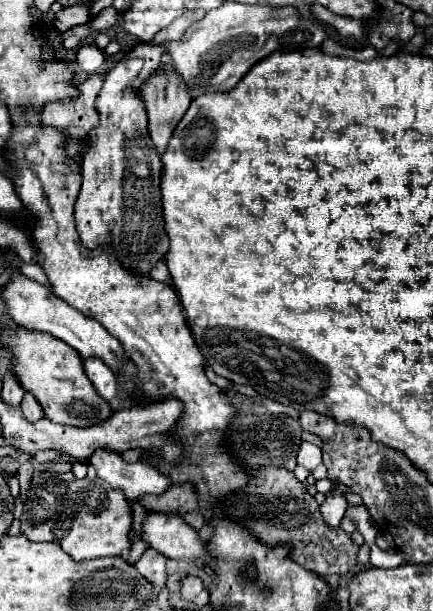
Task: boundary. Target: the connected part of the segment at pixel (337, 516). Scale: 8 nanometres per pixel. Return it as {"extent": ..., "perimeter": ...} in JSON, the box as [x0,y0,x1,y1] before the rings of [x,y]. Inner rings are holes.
{"extent":[321,485,347,527],"perimeter":[[[335,485],[331,487],[329,493],[325,493],[325,501],[321,503],[321,515],[325,519],[327,525],[331,527],[337,527],[343,519],[347,511],[347,499],[345,499],[345,493],[339,491]]]}

